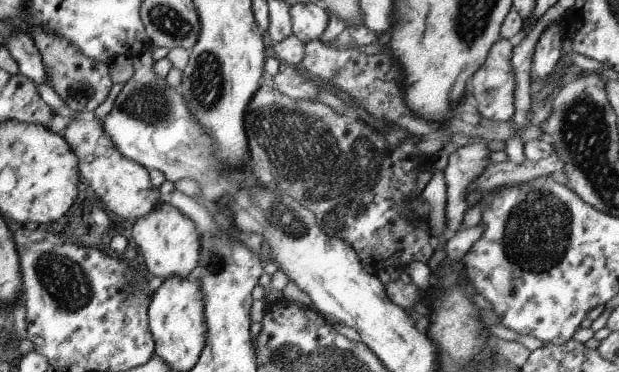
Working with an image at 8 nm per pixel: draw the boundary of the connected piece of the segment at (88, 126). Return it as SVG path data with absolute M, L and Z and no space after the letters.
M72 118L61 137L76 155L78 179L92 187L106 212L132 223L160 205L159 189L150 185L149 172L114 149L110 139L102 131L100 121L95 118Z

